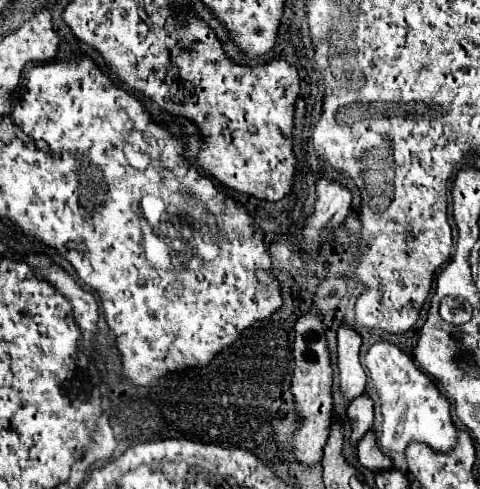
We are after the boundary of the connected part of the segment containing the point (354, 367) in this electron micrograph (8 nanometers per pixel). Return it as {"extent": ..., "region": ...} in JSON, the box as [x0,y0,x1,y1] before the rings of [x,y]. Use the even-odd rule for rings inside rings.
{"extent":[337,326,365,402],"region":[[[341,326],[337,332],[337,366],[339,366],[339,386],[345,402],[353,402],[365,390],[365,372],[359,364],[361,336],[349,328]]]}

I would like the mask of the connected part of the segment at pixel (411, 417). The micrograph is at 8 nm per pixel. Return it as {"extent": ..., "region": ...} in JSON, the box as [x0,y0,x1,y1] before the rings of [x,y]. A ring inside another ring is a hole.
{"extent":[365,342,457,452],"region":[[[377,342],[365,354],[365,366],[369,368],[373,386],[381,400],[383,432],[379,444],[383,452],[401,452],[409,442],[423,442],[437,452],[451,452],[457,444],[457,428],[451,422],[449,400],[439,394],[433,380],[423,374],[407,354],[389,342]]]}

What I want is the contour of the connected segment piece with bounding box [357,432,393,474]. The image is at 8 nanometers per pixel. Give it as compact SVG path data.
M369 432L359 444L357 444L357 456L359 456L359 462L363 468L371 470L371 472L383 472L383 470L391 470L393 462L387 454L383 454L377 446L377 440L375 440L375 434Z

